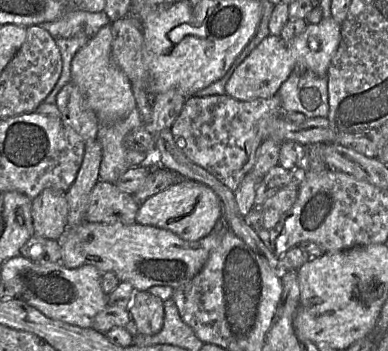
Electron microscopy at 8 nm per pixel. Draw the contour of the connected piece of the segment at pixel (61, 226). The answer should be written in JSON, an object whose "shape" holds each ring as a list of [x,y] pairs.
{"shape":[[[47,188],[32,200],[34,235],[60,241],[67,229],[65,193]]]}

